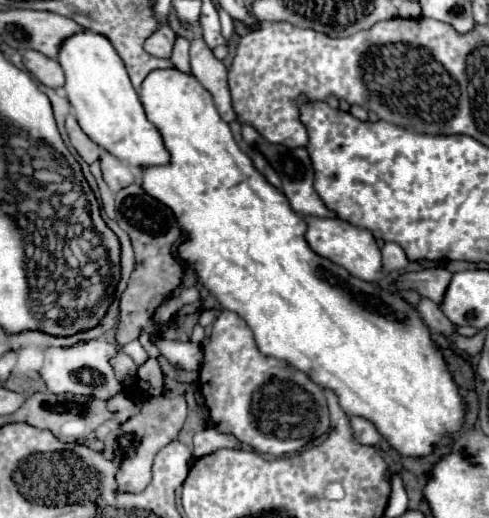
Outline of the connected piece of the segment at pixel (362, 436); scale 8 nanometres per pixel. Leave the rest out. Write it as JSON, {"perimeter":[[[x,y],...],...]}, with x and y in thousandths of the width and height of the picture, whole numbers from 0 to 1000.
{"perimeter":[[[718,805],[718,824],[726,832],[726,847],[742,859],[767,859],[779,851],[779,836],[746,805]]]}

